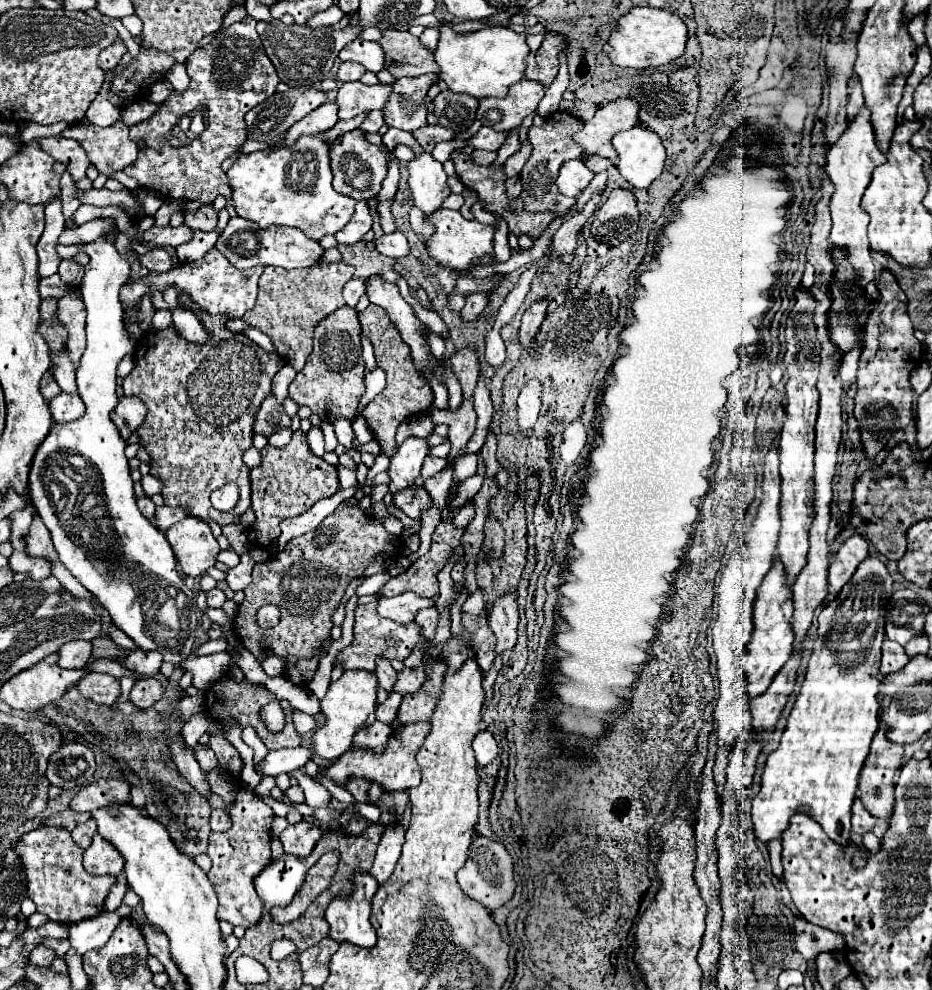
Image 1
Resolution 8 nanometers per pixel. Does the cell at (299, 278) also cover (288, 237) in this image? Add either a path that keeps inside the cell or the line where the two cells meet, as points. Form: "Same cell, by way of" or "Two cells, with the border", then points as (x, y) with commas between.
Two cells, with the border (264, 268), (278, 266), (287, 270), (294, 270), (311, 267), (321, 260)

